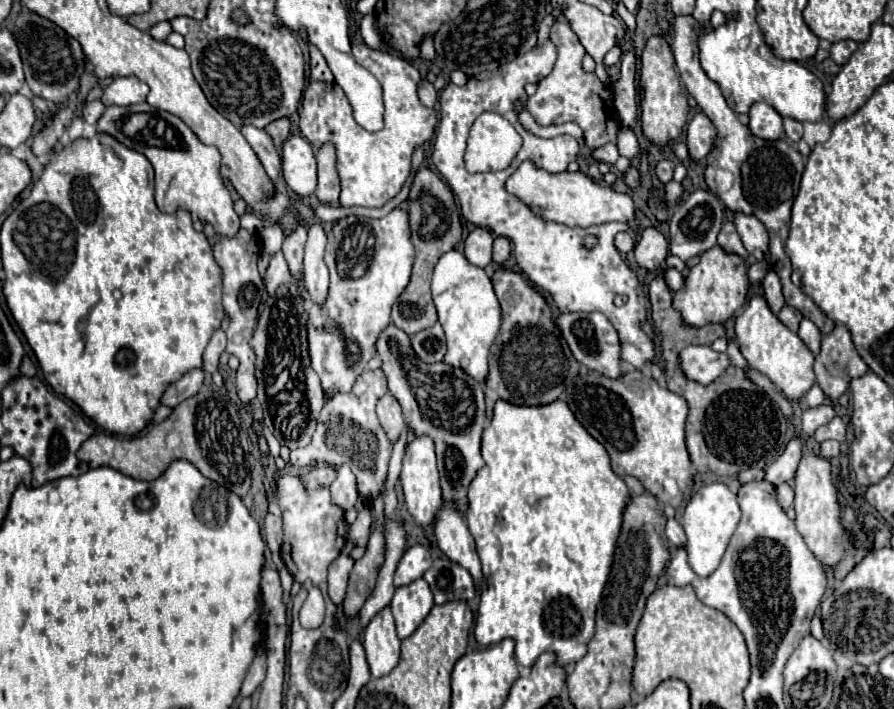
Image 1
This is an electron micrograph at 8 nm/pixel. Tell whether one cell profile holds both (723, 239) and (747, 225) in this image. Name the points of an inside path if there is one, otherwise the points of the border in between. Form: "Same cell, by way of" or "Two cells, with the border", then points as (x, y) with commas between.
Two cells, with the border (731, 219), (734, 221), (734, 224), (738, 229), (738, 234), (740, 234), (741, 236), (744, 248), (748, 251), (750, 259)

